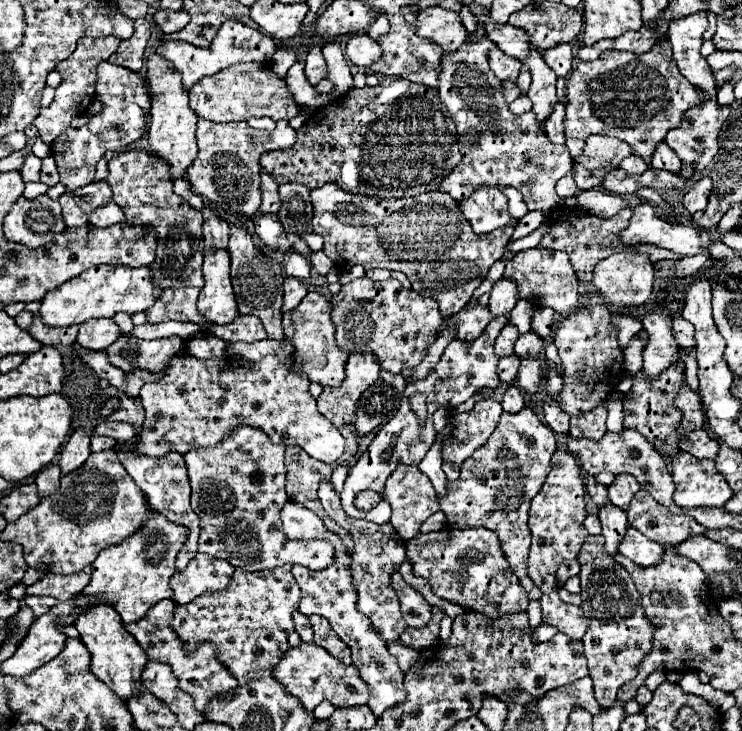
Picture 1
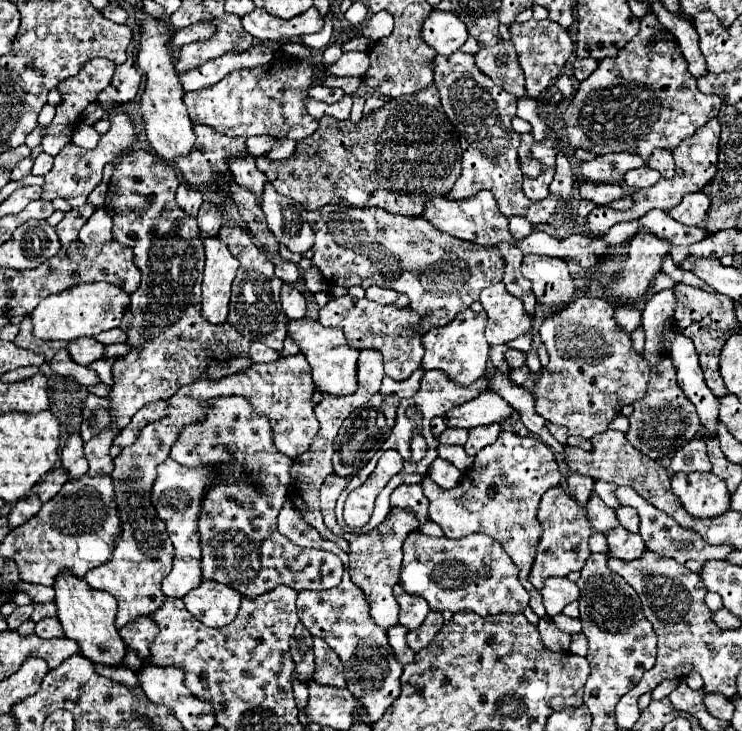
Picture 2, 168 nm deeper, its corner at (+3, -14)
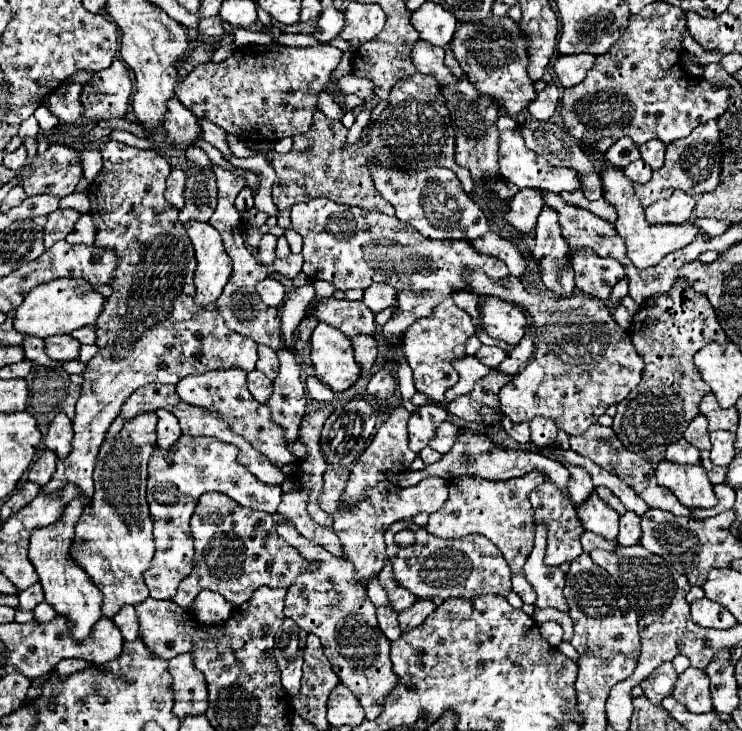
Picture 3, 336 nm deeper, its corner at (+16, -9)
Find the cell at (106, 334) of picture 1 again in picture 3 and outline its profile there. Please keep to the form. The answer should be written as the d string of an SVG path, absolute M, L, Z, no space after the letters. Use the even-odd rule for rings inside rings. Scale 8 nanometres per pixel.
M54 335L46 339L46 353L56 361L78 359L80 343L72 335Z

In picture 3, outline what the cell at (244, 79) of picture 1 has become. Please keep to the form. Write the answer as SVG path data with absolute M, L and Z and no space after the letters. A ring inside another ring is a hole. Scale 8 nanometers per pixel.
M278 43L270 45L248 45L242 49L236 49L232 57L228 57L222 63L204 63L198 65L180 85L174 89L180 103L190 109L198 119L212 121L220 125L226 133L232 133L244 141L256 141L256 143L276 143L282 137L294 137L300 133L306 133L312 123L312 111L316 103L304 103L304 101L316 101L316 95L326 89L332 71L342 59L342 51L330 45L318 45L318 47L284 47Z

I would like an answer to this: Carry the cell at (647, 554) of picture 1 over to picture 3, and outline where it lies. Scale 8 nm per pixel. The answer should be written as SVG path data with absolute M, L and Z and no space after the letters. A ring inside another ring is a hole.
M596 491L590 495L590 499L576 507L578 517L584 525L586 531L592 531L600 537L604 537L606 541L616 541L616 533L618 533L618 513L614 509L610 509L598 495Z

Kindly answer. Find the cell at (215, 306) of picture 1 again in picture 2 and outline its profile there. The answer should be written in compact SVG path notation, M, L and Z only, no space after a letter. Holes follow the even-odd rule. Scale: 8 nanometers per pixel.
M205 238L205 274L203 274L203 316L221 324L227 320L231 284L235 280L235 272L239 268L237 258L229 252L227 244L219 238Z

